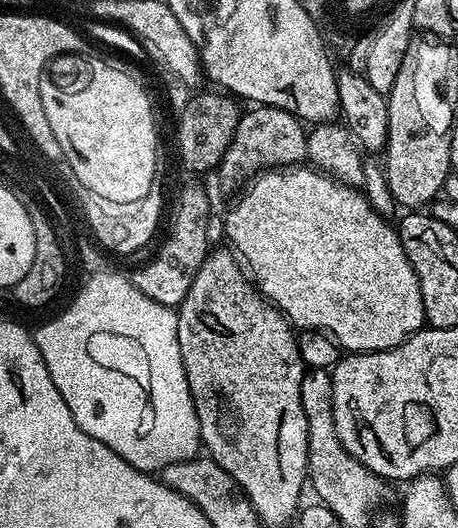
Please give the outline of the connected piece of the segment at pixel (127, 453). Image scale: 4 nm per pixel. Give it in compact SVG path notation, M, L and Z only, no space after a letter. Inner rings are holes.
M93 278L93 282L89 282L88 290L81 293L81 298L77 298L77 306L73 306L73 310L69 310L69 314L65 314L61 322L53 322L45 326L45 330L41 330L41 344L38 348L43 356L43 364L47 364L47 372L51 372L51 380L55 380L55 388L59 388L59 396L63 396L67 408L71 408L71 416L75 416L75 424L79 424L79 428L83 428L87 436L95 436L99 444L107 444L111 452L127 460L127 464L131 464L136 470L160 472L180 462L190 462L202 453L199 416L195 412L195 404L183 368L183 356L179 348L177 310L174 307L159 304L141 290L133 290L133 286L129 286L129 282L124 282L121 278Z

